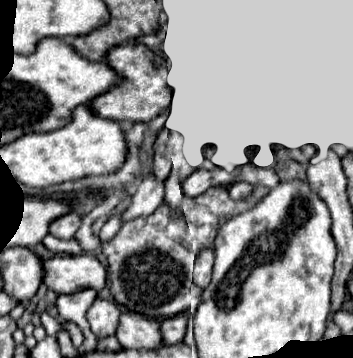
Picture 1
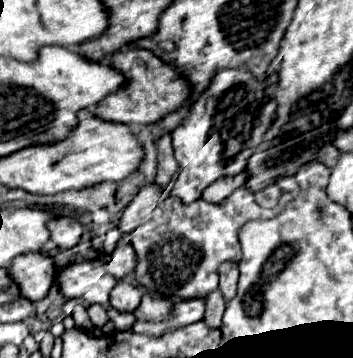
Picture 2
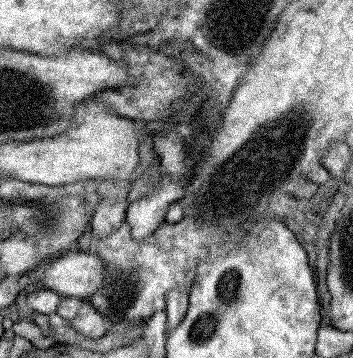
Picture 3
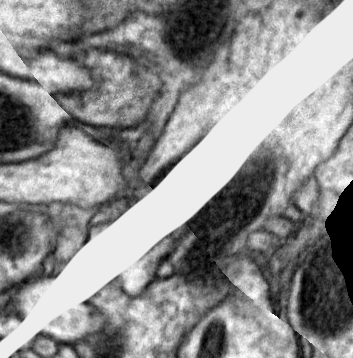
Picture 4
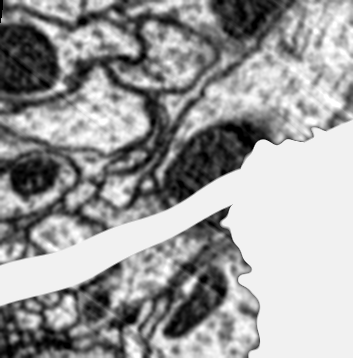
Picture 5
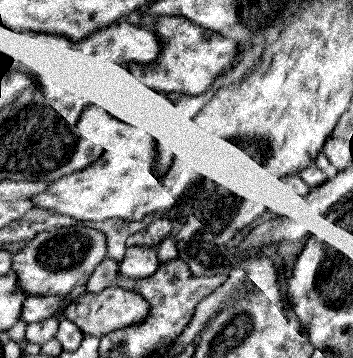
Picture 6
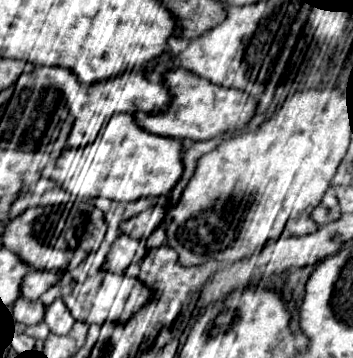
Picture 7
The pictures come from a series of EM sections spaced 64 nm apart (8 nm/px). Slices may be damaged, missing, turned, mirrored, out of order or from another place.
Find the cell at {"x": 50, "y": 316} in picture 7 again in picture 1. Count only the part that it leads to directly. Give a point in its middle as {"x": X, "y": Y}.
{"x": 104, "y": 316}

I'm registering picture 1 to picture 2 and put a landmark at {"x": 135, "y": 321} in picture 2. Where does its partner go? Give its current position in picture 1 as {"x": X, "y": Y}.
{"x": 111, "y": 340}

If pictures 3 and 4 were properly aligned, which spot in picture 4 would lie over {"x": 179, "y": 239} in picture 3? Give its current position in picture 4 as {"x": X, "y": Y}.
{"x": 170, "y": 293}

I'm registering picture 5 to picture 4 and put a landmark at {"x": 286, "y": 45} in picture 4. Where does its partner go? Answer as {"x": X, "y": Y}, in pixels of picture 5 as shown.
{"x": 330, "y": 14}

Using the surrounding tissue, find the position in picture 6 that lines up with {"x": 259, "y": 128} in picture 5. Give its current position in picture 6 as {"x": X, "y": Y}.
{"x": 271, "y": 130}

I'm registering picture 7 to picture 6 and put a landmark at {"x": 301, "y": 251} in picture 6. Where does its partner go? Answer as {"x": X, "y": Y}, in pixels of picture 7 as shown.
{"x": 314, "y": 271}

